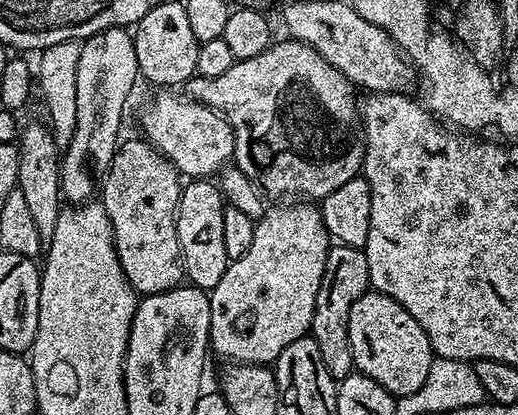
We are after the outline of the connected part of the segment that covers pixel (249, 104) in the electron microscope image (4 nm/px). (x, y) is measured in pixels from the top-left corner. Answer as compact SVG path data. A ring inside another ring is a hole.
M293 40L285 41L275 41L267 50L260 52L260 56L235 60L232 68L228 68L228 72L223 72L222 75L215 78L199 78L197 76L190 78L184 83L184 94L185 97L191 98L193 102L199 102L210 107L211 110L218 111L230 123L230 127L234 133L233 161L236 163L238 170L244 172L244 176L248 176L248 180L252 180L252 184L257 186L267 199L321 200L328 196L328 192L336 192L336 188L340 188L340 184L348 184L348 180L359 177L362 172L362 161L364 160L366 148L362 144L354 146L354 130L356 134L356 123L360 118L360 110L356 105L356 98L354 102L356 87L340 71L332 68L332 64L328 64L328 60L324 60L324 56L320 56L320 52L308 48L308 44Z

